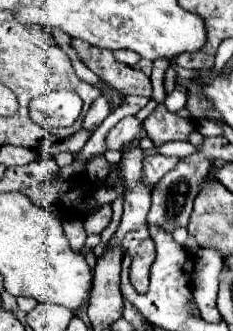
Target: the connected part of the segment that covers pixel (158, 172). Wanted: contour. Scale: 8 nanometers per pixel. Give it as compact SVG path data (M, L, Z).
M161 154L147 156L145 162L143 162L145 182L149 186L155 186L165 176L165 172L169 172L177 166L177 162L179 162L179 158L175 158L175 156L161 156Z

